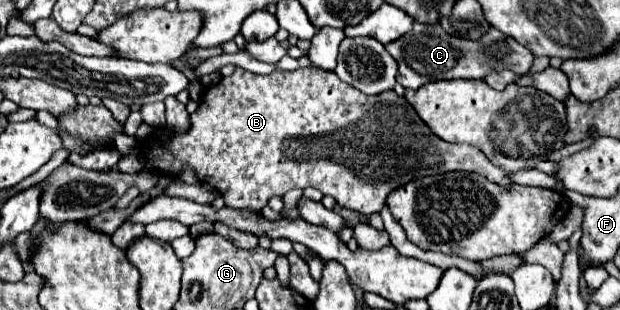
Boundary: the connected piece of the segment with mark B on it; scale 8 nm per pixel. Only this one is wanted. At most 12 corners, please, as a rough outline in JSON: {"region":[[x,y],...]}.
{"region":[[235,67],[155,141],[229,207],[315,187],[371,215],[449,171],[503,189],[477,147],[395,91],[315,67]]}

